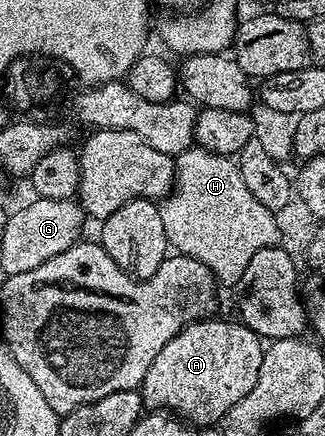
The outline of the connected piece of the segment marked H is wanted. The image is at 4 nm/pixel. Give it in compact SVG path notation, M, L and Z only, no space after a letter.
M192 145L182 151L175 159L175 185L171 188L170 195L159 203L161 225L165 225L165 237L168 244L178 254L188 255L201 265L211 270L220 284L235 283L242 280L245 265L261 249L276 246L280 242L276 212L265 209L241 178L241 169L234 158L218 155L207 151L201 146Z

